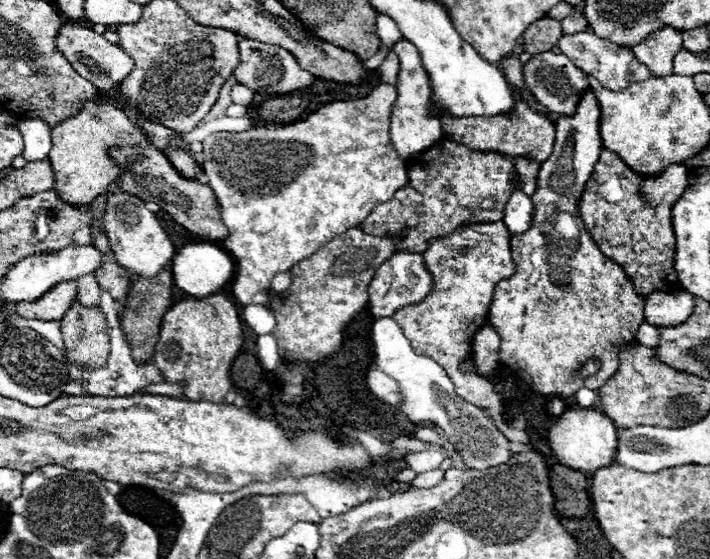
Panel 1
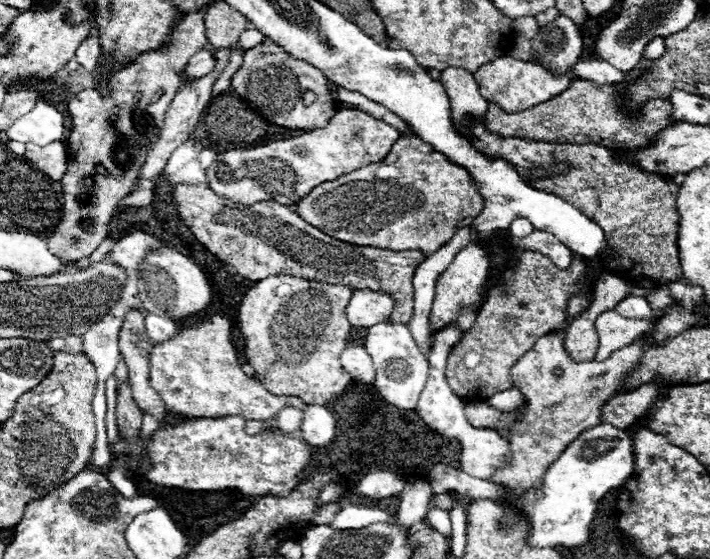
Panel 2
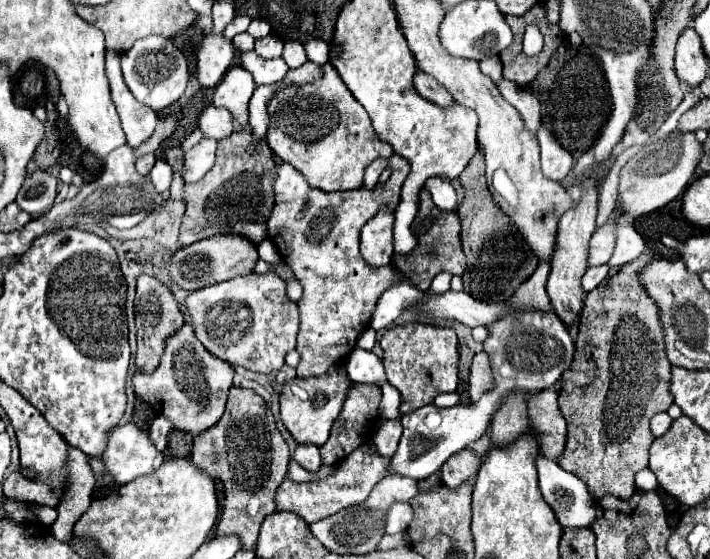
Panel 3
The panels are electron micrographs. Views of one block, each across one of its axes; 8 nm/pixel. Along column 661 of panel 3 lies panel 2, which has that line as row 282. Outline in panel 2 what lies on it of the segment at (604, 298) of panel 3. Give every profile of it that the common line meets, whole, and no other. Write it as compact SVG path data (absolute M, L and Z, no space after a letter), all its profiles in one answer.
M174 186L174 202L178 202L178 214L190 232L214 256L234 266L242 278L258 282L266 276L290 274L306 280L322 280L326 284L342 284L354 288L354 292L360 288L390 292L394 310L388 320L394 324L408 324L412 318L412 278L418 264L426 258L420 250L396 252L374 246L354 246L306 224L290 206L282 206L274 200L246 206L218 196L208 186Z

